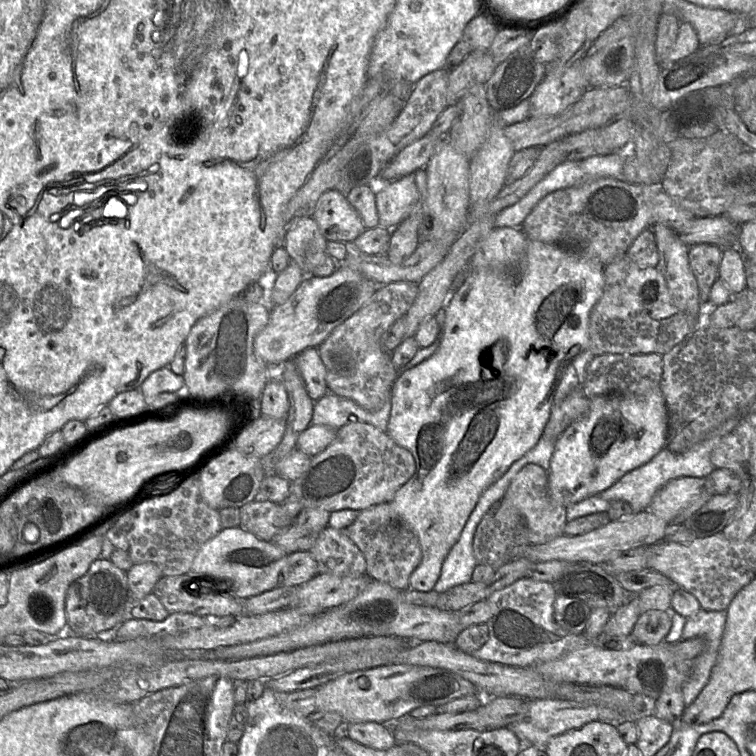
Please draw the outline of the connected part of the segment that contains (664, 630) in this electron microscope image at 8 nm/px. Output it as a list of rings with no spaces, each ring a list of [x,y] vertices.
[[[669,609],[650,610],[641,614],[630,633],[630,638],[647,645],[657,645],[663,642],[671,629],[674,613],[672,609]]]

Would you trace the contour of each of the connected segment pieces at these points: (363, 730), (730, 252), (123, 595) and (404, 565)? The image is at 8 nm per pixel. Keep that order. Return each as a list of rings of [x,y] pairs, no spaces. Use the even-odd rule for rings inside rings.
[[[376,722],[345,723],[343,733],[365,746],[386,750],[397,743],[393,733],[385,724]]]
[[[722,248],[719,277],[730,293],[738,294],[746,287],[745,260],[736,248]]]
[[[98,558],[87,572],[68,587],[65,598],[67,631],[56,637],[69,634],[84,638],[112,640],[112,631],[131,618],[131,611],[138,601],[134,601],[128,585],[126,571],[118,568],[109,559]]]
[[[390,503],[376,504],[360,511],[346,531],[363,553],[369,577],[400,590],[410,589],[409,577],[422,559],[421,546],[417,535],[398,516]]]

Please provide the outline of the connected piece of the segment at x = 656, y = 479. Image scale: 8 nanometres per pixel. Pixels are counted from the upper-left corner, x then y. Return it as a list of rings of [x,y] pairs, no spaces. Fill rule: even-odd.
[[[707,440],[681,454],[675,454],[663,448],[649,462],[623,476],[603,493],[568,506],[567,520],[572,522],[580,517],[608,511],[614,500],[629,503],[633,513],[647,510],[656,492],[669,481],[679,477],[705,478],[713,472],[716,468],[711,462],[710,455],[716,445],[717,440]]]

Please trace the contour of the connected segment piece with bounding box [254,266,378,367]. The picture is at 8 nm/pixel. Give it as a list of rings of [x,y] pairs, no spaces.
[[[339,266],[327,277],[306,276],[281,305],[270,309],[270,319],[254,340],[254,350],[269,366],[282,366],[307,348],[318,346],[330,333],[372,298],[378,285],[363,274]]]

